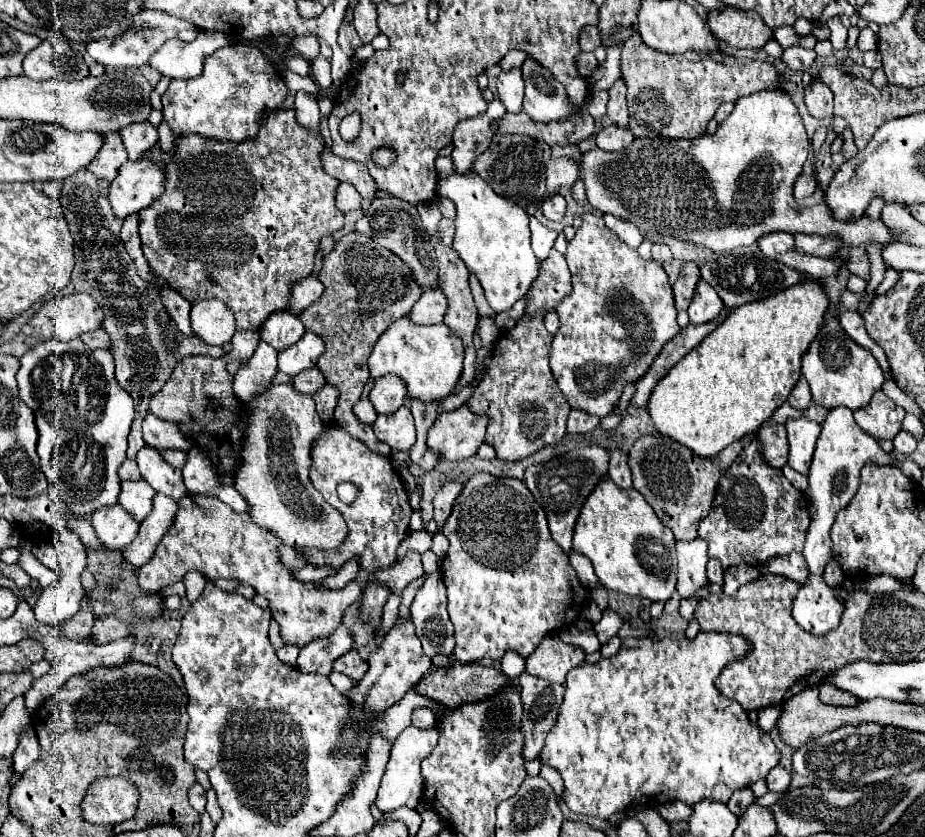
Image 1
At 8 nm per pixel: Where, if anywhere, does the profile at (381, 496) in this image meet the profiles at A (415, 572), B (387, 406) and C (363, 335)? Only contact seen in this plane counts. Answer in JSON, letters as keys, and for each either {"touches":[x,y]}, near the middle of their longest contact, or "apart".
{"A":{"touches":[388,568]},"B":"apart","C":{"touches":[359,439]}}

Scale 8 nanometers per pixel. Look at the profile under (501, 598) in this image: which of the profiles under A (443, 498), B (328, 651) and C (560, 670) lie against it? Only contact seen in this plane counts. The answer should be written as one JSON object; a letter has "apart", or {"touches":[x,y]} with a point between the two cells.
{"A":{"touches":[453,504]},"B":"apart","C":{"touches":[538,643]}}

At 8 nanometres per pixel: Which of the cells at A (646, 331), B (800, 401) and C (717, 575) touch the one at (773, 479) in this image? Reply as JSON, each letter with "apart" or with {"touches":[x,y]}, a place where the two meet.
{"A":"apart","B":"apart","C":{"touches":[719,561]}}

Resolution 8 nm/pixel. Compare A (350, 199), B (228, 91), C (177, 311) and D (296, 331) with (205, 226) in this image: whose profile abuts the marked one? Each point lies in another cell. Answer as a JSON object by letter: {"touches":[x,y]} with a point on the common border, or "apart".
{"A":{"touches":[334,201]},"B":{"touches":[231,140]},"C":{"touches":[184,297]},"D":{"touches":[270,315]}}

